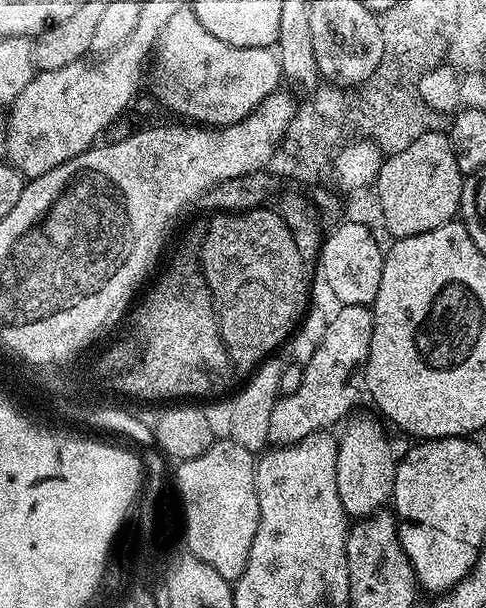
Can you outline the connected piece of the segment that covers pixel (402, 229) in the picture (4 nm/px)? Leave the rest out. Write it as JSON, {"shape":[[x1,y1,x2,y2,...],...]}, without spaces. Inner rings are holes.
{"shape":[[432,131,421,135,405,151,384,156,379,173,373,182,374,195,380,203,381,225,387,228,392,238,398,239,409,235,421,235,456,220,463,194,465,174,457,167,457,155,453,155,451,138,446,132]]}

